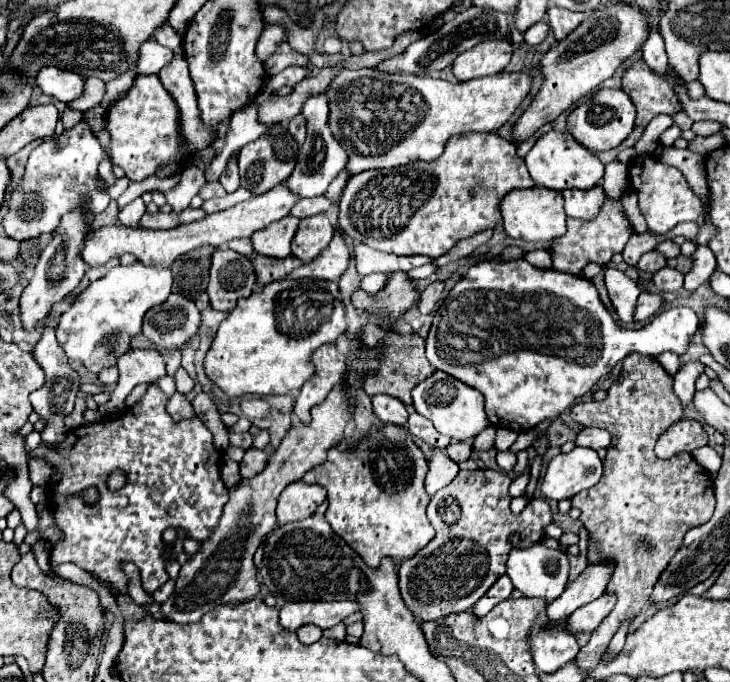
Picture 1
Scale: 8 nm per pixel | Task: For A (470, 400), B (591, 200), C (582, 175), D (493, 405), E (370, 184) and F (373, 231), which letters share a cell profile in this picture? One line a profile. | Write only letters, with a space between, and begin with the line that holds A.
A
B
C
D
E F

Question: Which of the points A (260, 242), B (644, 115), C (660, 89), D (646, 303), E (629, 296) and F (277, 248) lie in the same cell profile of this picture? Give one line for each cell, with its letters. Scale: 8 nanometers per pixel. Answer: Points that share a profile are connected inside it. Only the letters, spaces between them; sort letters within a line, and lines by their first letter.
A F
B C
D
E

